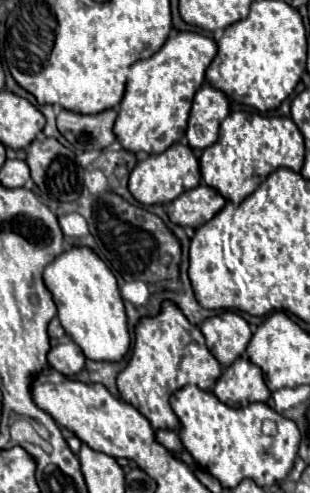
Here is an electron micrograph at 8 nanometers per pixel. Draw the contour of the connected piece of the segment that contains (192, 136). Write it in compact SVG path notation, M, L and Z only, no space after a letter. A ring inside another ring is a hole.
M203 84L195 98L187 120L187 144L197 150L205 150L217 142L219 126L229 114L229 100L219 90Z

